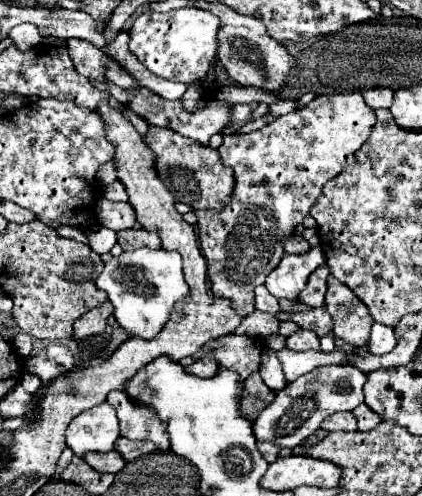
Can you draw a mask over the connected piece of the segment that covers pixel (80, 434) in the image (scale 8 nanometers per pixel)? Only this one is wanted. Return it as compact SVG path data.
M109 403L91 407L79 413L65 431L65 441L77 457L99 451L113 451L113 443L119 439L119 421Z

